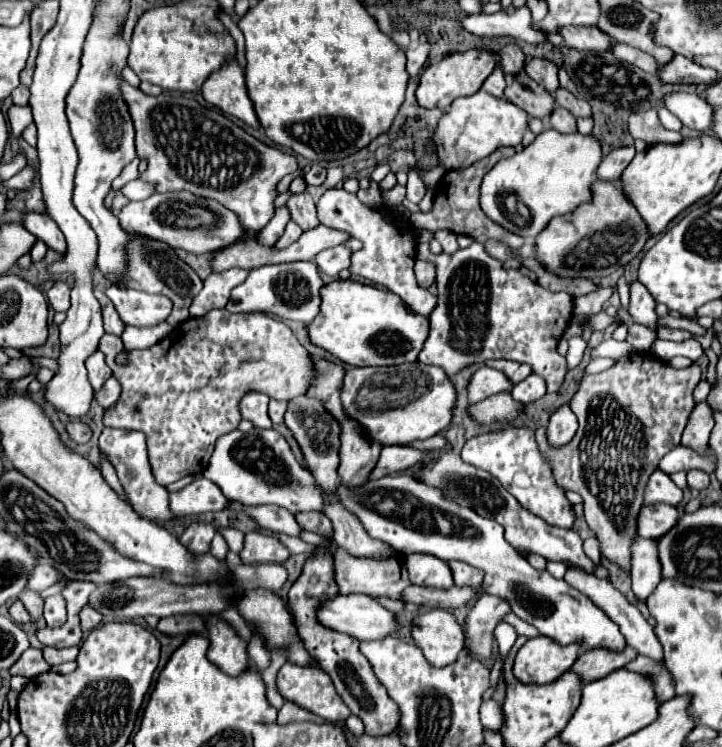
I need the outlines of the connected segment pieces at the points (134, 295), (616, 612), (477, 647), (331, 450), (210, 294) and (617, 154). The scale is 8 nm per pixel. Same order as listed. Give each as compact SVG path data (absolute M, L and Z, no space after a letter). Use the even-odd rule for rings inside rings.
M108 287L106 295L126 325L156 325L166 321L172 311L172 301L162 295L148 295L142 291L118 287Z
M568 569L566 575L564 575L564 581L568 581L568 585L572 585L574 589L578 589L580 593L584 593L586 597L590 597L618 627L620 627L620 633L624 635L626 643L630 647L634 647L640 655L646 655L646 657L652 657L652 659L662 659L662 645L660 641L656 639L654 635L654 629L648 625L648 621L642 617L642 613L636 609L636 605L628 603L628 599L614 589L614 585L608 581L608 579L600 579L600 577L594 577L594 575L588 575L588 573L582 573L580 569Z
M482 595L466 615L464 631L464 651L470 651L480 661L486 661L494 655L494 629L500 619L510 613L510 607L504 599Z
M300 395L296 399L292 399L288 403L288 411L284 417L288 429L294 433L296 441L302 447L304 459L308 463L308 469L312 471L312 475L316 477L318 485L324 489L324 493L332 495L336 491L336 483L338 483L338 447L340 447L340 425L338 421L322 407L320 401L310 399L306 395Z
M230 269L224 273L212 273L206 281L202 291L190 305L190 315L204 315L212 309L222 309L228 303L228 287L242 283L248 277L244 269Z
M618 147L618 149L612 149L608 155L604 155L596 175L598 179L604 179L604 181L618 181L622 171L630 165L630 161L634 159L634 147Z

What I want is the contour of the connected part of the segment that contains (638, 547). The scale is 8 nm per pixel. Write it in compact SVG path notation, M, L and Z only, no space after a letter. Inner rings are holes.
M638 537L632 545L632 591L640 597L640 601L646 601L660 583L660 561L654 545L656 539L642 537Z

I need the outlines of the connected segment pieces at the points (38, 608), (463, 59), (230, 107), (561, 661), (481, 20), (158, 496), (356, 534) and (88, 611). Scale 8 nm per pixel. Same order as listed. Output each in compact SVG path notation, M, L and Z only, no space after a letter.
M26 589L26 591L22 593L20 601L24 603L26 611L30 613L30 619L32 619L32 623L38 623L38 621L40 621L40 617L42 617L42 605L44 605L44 601L38 597L38 593L34 593L34 591Z
M470 49L464 53L452 53L446 59L432 63L430 67L424 69L418 91L416 91L418 103L426 109L438 107L444 111L450 107L450 103L456 97L466 97L466 95L476 93L482 87L482 83L486 81L486 77L494 71L494 67L496 67L496 57L488 49Z
M236 57L232 61L226 61L224 69L218 69L216 73L212 73L212 77L208 77L208 81L204 81L202 95L206 103L232 117L242 119L252 127L258 127L258 119L246 91L244 71L238 65Z
M538 635L528 639L518 651L514 675L524 683L552 683L574 665L578 651L580 645L576 643L560 645L550 637Z
M508 7L494 15L466 15L458 21L460 27L478 37L512 37L524 43L544 43L546 37L540 29L532 29L528 7Z
M104 429L102 435L100 435L100 451L106 453L106 457L112 461L116 473L118 473L118 479L132 503L132 507L136 509L136 513L144 519L150 519L150 521L156 521L156 523L164 523L168 527L174 529L176 535L180 535L184 531L182 525L176 525L172 519L172 511L168 507L168 491L166 487L158 485L154 475L152 475L152 469L150 469L150 463L148 463L148 453L146 453L146 437L144 433L140 431L124 431L124 429Z
M328 505L324 511L326 517L334 525L334 541L344 551L352 553L352 557L392 557L396 551L390 545L384 545L382 541L374 541L368 537L360 521L352 517L344 507L340 505Z
M86 605L80 611L80 621L82 621L82 631L92 631L92 629L96 629L102 623L102 615Z

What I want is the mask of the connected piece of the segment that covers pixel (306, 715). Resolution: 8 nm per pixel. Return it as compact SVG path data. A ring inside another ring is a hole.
M284 701L282 709L278 711L278 721L280 723L292 723L292 721L314 721L314 723L330 723L318 715L312 715L310 711L298 707L296 703L290 703L290 701Z

